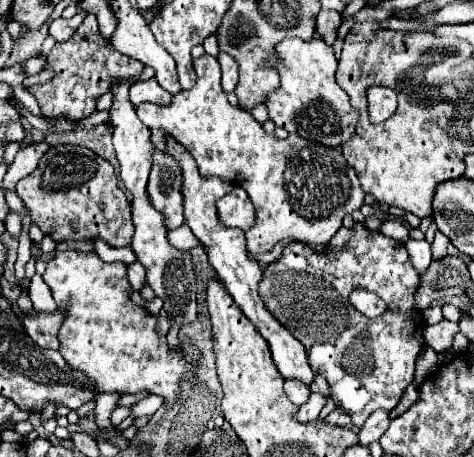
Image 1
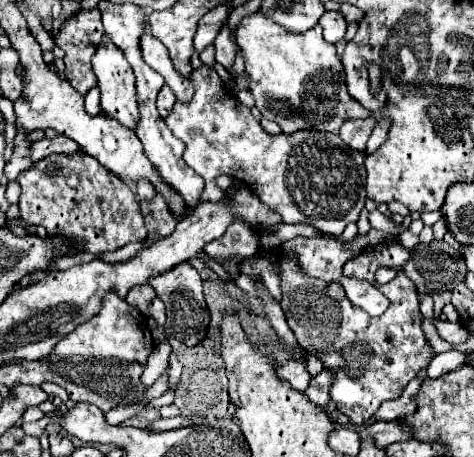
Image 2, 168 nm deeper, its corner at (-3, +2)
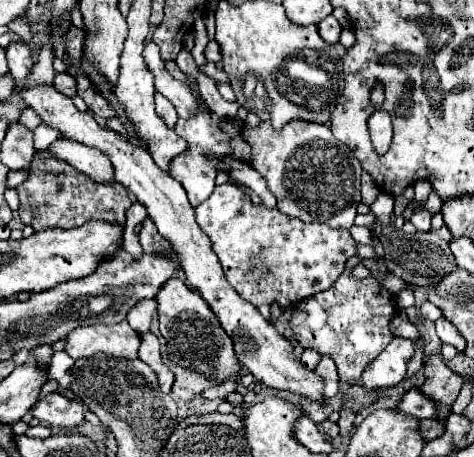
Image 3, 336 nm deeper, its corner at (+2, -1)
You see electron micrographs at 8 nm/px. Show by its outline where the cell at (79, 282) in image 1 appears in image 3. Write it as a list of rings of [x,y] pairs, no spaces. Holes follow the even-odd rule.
[[[125,321],[117,325],[87,325],[73,329],[67,335],[65,353],[73,359],[91,357],[95,353],[105,353],[111,357],[137,359],[141,347],[141,337]]]

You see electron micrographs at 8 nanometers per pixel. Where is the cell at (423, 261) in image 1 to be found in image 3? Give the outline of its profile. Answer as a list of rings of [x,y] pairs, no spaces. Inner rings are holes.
[[[421,211],[421,213],[415,213],[411,217],[411,223],[417,227],[419,233],[427,233],[431,231],[431,215],[427,211]]]

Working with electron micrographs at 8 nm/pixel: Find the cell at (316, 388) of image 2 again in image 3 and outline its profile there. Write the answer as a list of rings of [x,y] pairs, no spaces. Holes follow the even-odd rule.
[[[321,357],[321,361],[319,361],[317,367],[315,367],[315,373],[317,373],[317,375],[323,379],[323,383],[325,383],[325,387],[323,387],[323,397],[325,397],[325,399],[335,397],[337,391],[339,391],[339,377],[337,377],[337,367],[335,367],[335,363],[333,363],[331,359],[327,359],[327,357]]]

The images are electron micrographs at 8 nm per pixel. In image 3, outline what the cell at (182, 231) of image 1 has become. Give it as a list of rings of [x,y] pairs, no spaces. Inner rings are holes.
[[[229,183],[215,187],[211,197],[195,209],[195,219],[211,239],[213,251],[219,257],[231,287],[253,305],[271,305],[277,301],[285,309],[303,297],[325,291],[339,279],[347,259],[355,255],[355,241],[347,229],[331,229],[325,223],[303,223],[283,217],[277,207],[265,209],[263,205],[253,205],[239,187]]]

